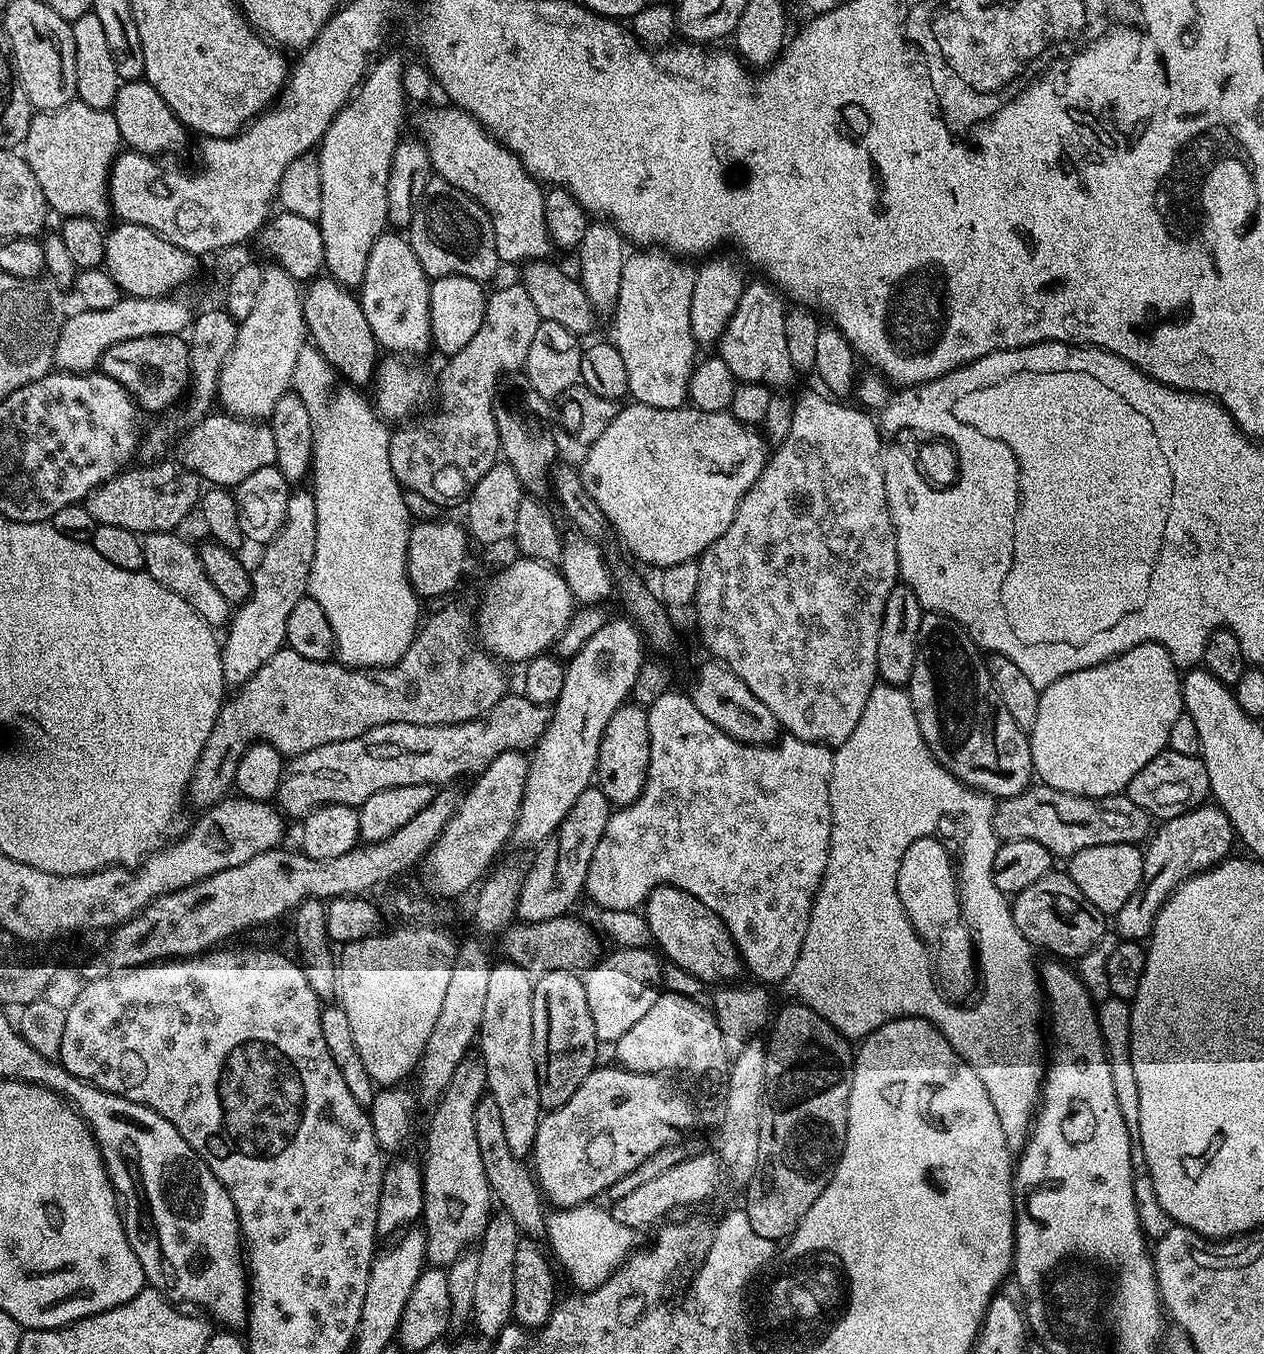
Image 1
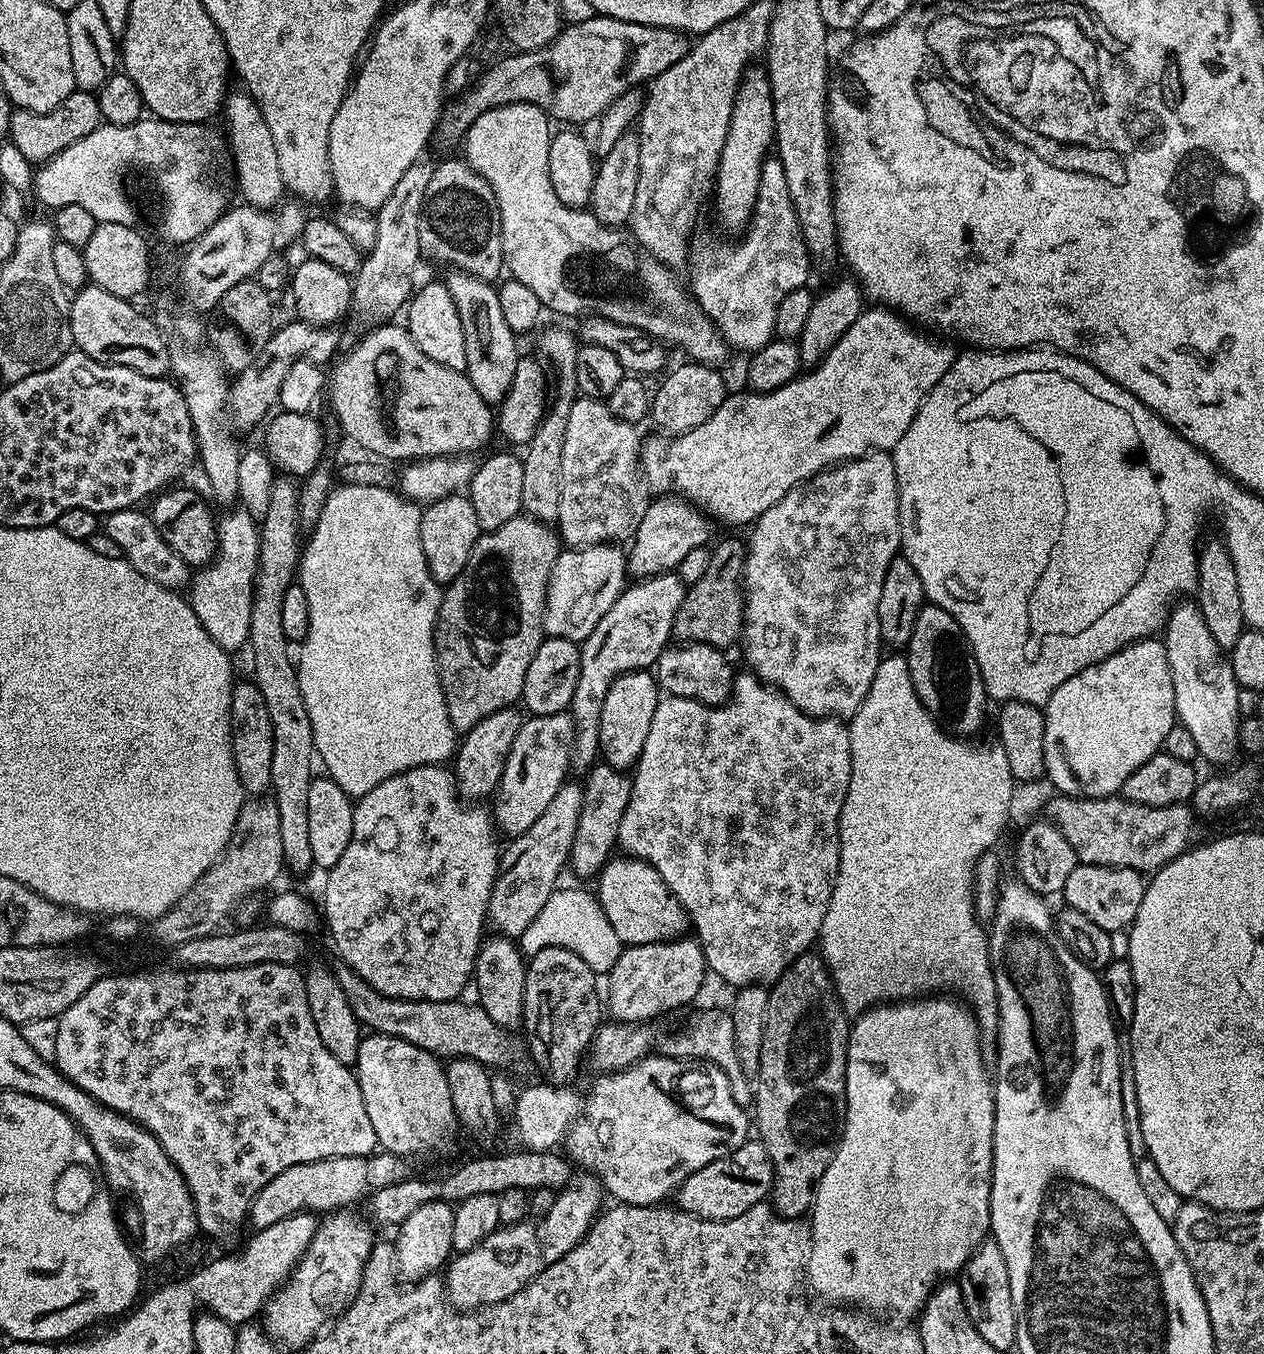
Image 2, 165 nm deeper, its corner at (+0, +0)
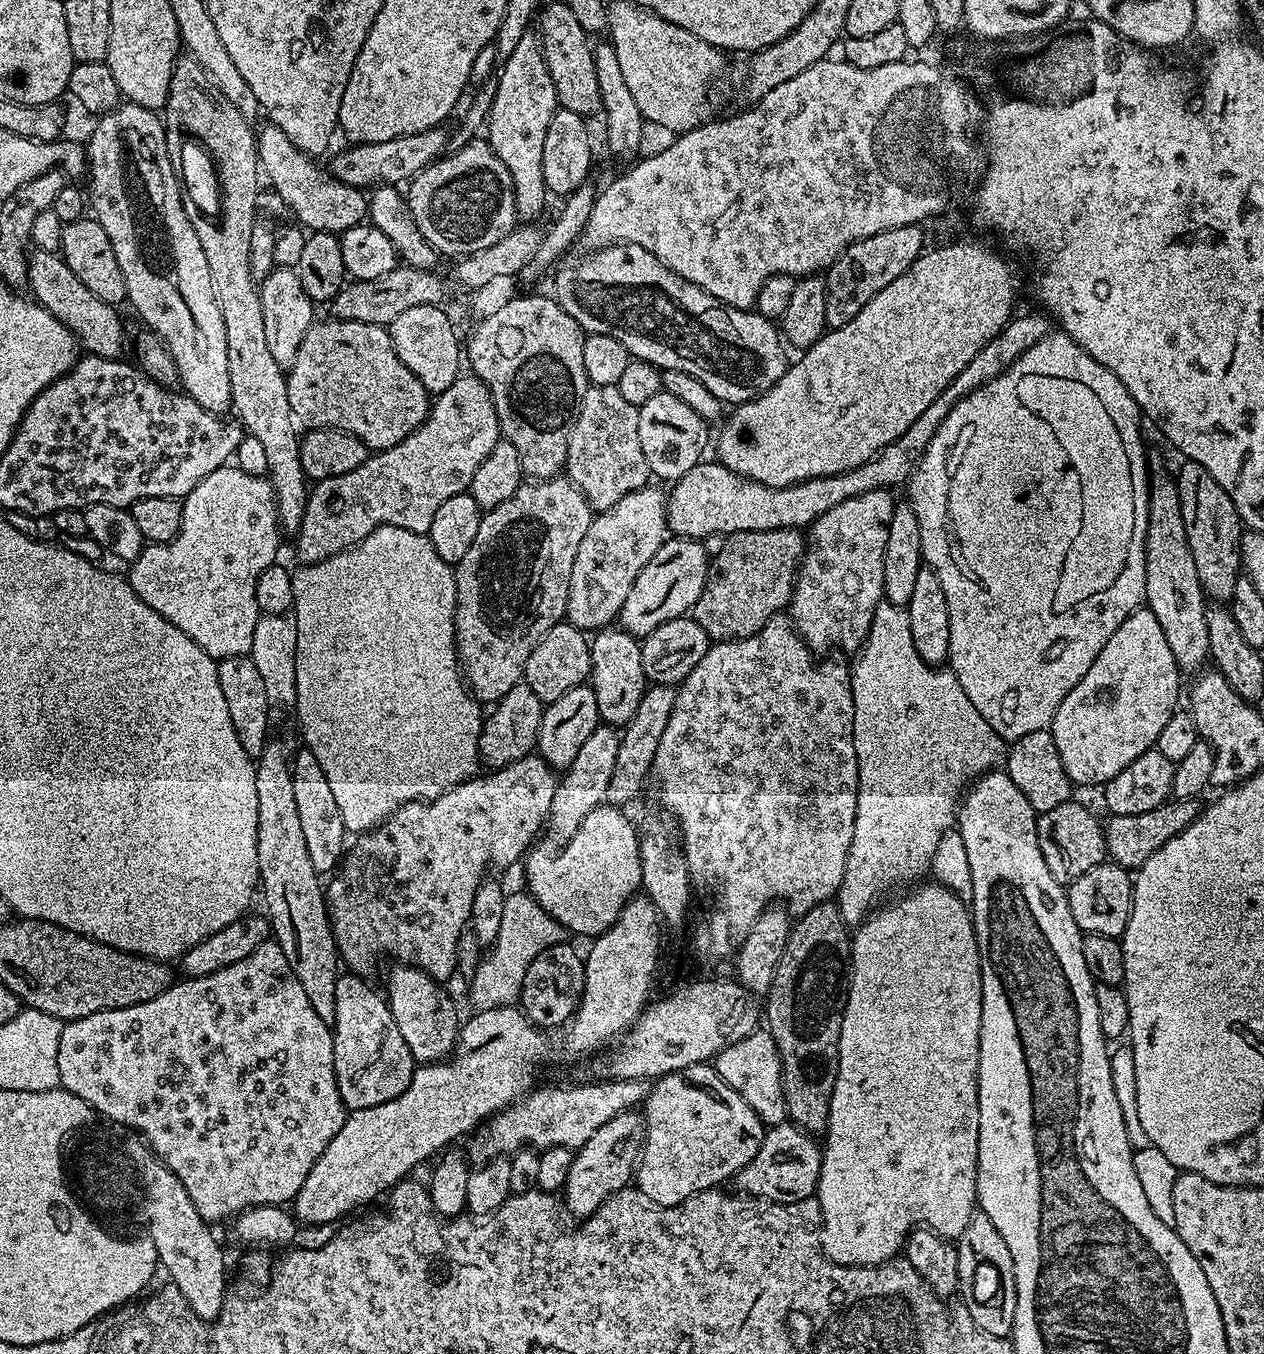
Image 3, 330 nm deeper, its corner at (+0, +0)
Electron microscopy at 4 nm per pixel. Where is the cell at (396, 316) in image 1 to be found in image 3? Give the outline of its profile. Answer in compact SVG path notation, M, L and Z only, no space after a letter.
M267 122L261 123L262 126L256 132L257 154L260 158L260 167L266 180L272 183L274 191L280 195L280 200L297 216L299 223L305 229L312 232L334 232L342 233L350 226L365 223L368 214L368 196L361 189L354 186L346 186L341 180L335 176L324 172L319 168L317 161L311 156L307 156L302 150L298 150L294 146L294 142L290 142L290 138L286 138L286 134L282 134L282 130L278 130L278 126Z

